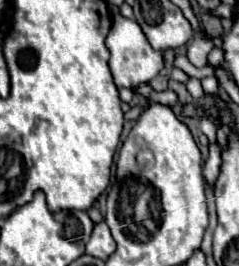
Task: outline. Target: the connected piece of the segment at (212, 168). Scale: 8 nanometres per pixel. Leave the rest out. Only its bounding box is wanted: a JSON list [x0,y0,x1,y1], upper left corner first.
[204,143,222,185]

